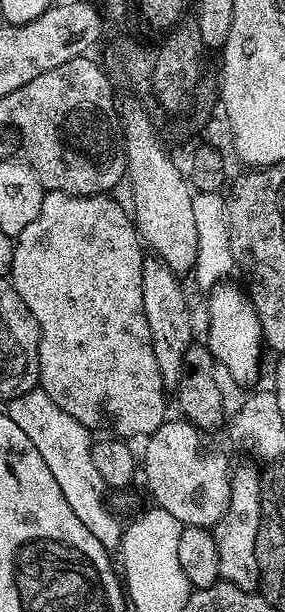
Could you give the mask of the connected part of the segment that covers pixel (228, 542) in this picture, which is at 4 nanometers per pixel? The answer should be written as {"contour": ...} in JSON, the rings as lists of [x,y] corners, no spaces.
{"contour":[[[234,467],[231,472],[231,502],[227,514],[211,531],[218,547],[219,576],[224,583],[234,584],[244,592],[257,592],[261,583],[257,561],[257,539],[261,525],[261,486],[263,476],[253,468]]]}

